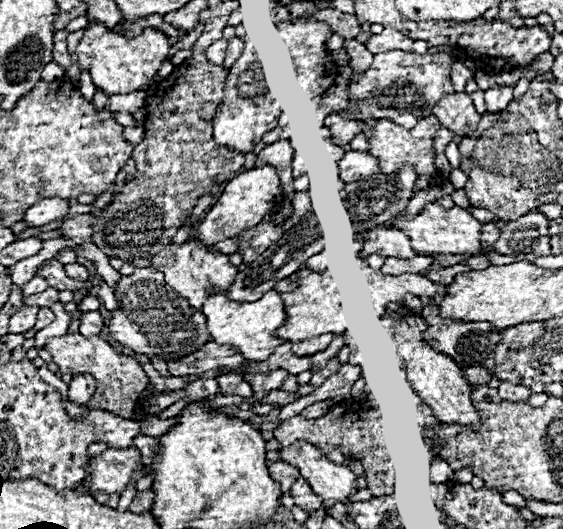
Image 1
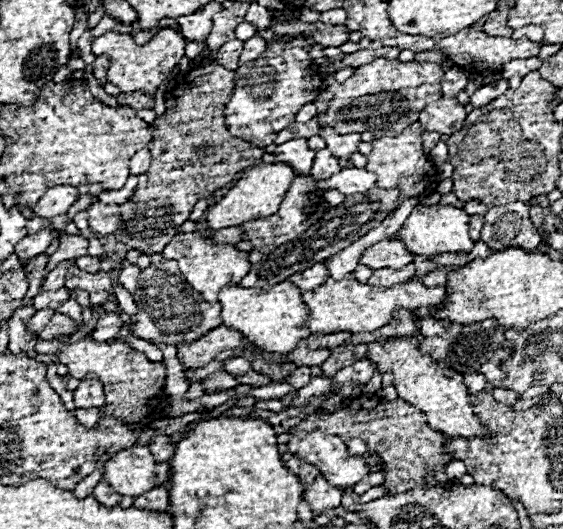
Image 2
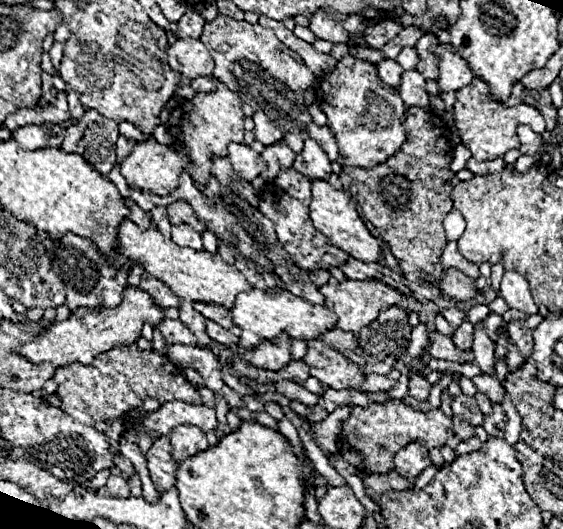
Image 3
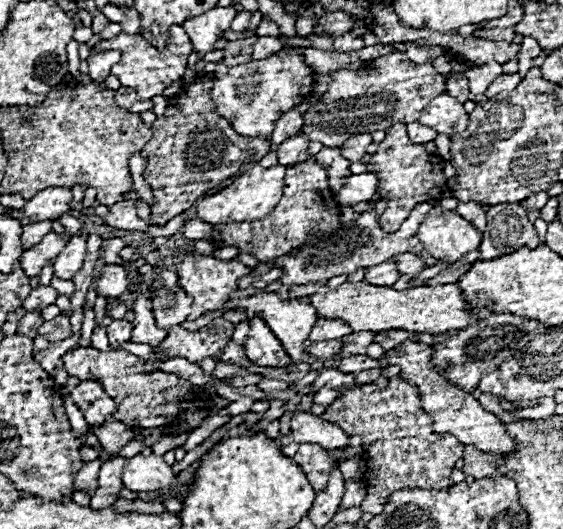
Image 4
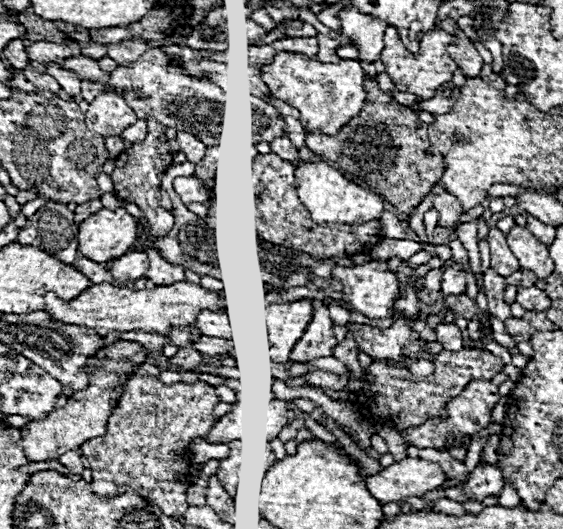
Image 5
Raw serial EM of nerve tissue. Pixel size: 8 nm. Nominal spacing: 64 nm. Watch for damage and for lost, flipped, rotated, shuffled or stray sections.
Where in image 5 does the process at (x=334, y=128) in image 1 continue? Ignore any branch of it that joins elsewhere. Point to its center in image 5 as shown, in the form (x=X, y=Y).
(x=194, y=150)

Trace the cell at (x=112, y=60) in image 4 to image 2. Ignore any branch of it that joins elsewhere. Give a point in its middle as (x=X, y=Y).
(x=101, y=65)

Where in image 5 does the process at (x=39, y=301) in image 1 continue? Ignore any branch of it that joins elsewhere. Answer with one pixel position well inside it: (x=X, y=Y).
(x=532, y=299)

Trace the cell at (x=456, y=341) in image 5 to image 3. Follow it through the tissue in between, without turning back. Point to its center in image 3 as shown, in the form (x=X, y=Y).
(x=418, y=388)

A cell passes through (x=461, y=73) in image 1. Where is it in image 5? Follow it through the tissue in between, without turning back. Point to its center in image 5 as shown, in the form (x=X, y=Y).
(x=88, y=90)

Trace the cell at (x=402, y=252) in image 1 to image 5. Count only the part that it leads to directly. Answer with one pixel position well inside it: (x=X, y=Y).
(x=127, y=268)

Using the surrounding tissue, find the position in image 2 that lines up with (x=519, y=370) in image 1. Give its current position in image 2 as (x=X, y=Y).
(x=515, y=372)

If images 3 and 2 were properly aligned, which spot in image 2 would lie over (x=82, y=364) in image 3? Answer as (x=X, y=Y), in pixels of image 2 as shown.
(x=438, y=430)

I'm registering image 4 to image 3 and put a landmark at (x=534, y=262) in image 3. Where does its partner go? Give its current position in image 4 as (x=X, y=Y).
(x=48, y=169)

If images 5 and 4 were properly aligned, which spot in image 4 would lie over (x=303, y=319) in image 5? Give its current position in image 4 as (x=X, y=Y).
(x=276, y=319)

